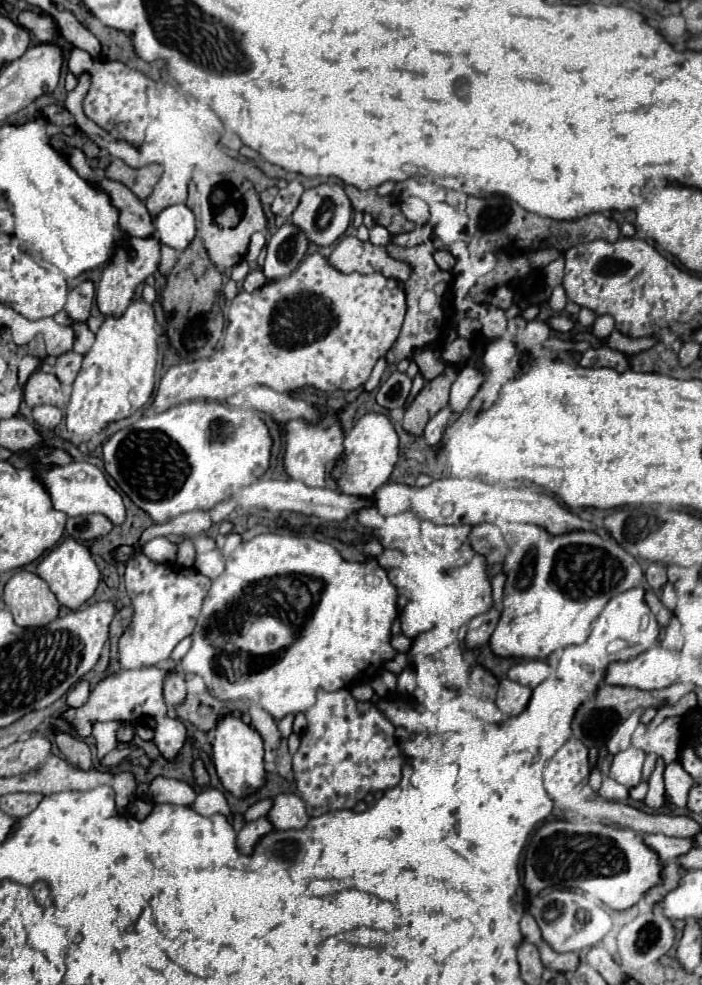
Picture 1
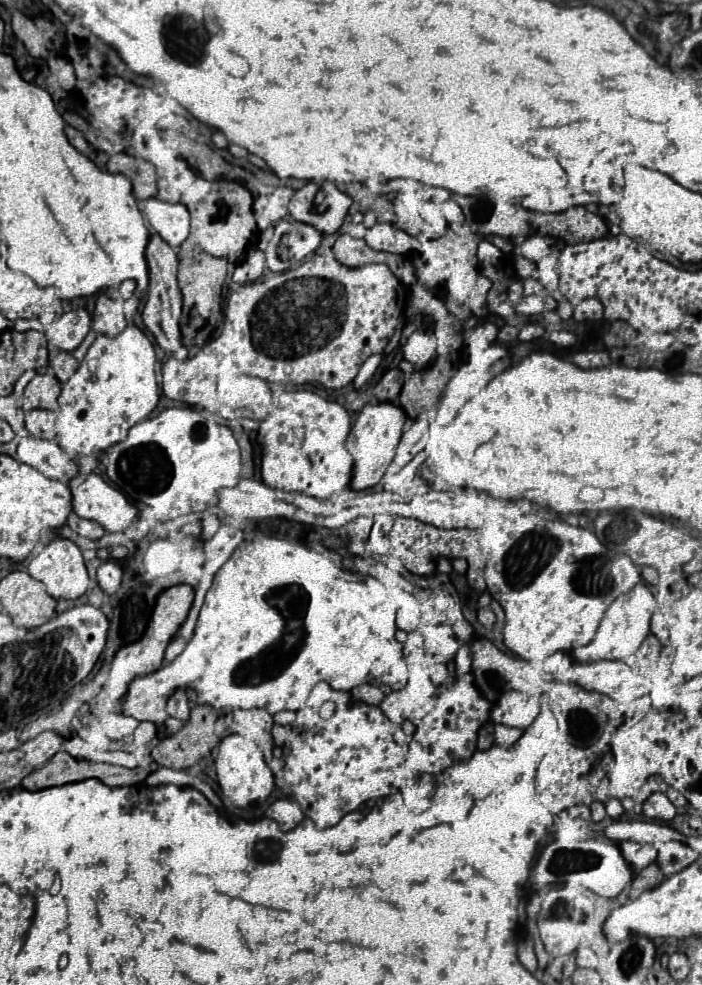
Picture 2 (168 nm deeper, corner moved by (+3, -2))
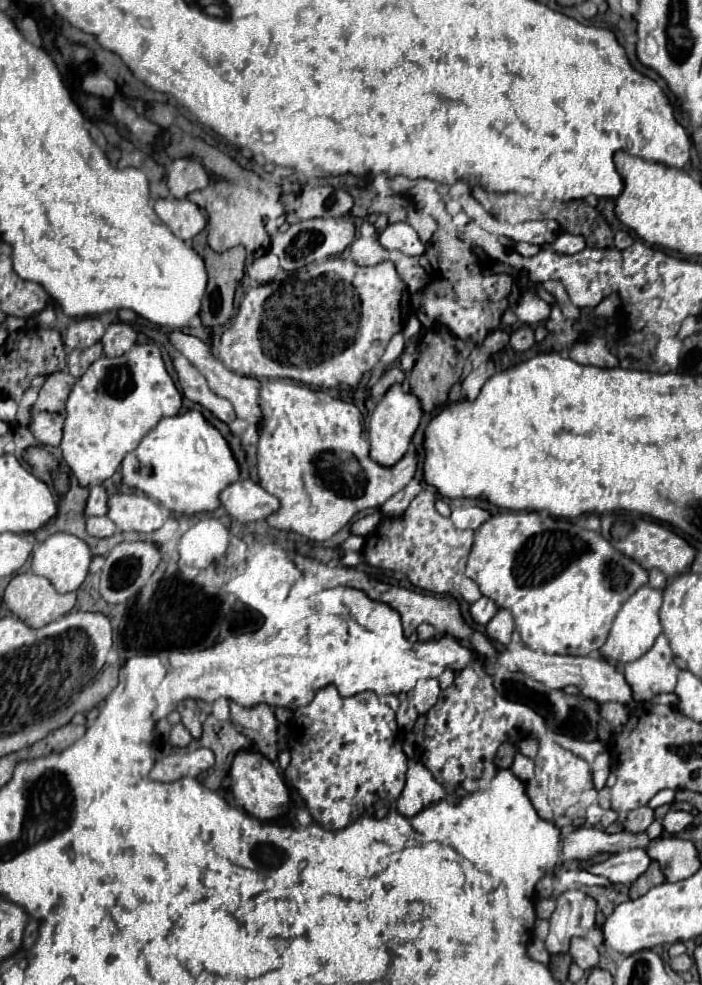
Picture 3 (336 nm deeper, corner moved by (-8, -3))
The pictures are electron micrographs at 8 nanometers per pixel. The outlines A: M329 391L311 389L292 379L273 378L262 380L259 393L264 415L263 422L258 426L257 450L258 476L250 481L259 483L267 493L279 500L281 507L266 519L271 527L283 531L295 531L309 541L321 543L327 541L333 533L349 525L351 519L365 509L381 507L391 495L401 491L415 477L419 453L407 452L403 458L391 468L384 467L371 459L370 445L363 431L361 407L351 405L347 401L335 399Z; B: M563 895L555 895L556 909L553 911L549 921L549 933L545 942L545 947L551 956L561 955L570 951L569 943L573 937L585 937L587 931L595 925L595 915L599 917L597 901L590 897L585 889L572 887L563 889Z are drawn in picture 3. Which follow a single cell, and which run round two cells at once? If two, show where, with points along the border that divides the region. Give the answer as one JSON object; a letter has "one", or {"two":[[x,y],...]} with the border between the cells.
{"A":"one","B":"one"}

